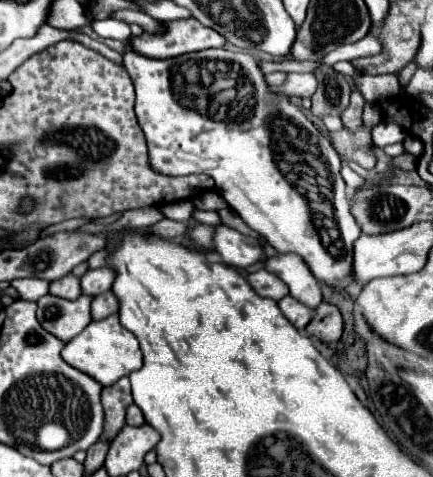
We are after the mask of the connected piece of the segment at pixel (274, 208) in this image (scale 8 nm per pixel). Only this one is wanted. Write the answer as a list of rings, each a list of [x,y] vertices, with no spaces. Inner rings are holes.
[[[219,48],[219,50],[201,50],[201,52],[193,52],[193,54],[183,54],[183,56],[167,58],[167,60],[153,60],[153,58],[141,58],[139,54],[133,54],[133,52],[127,50],[127,52],[123,54],[123,64],[127,64],[127,72],[129,72],[129,76],[131,76],[131,80],[133,80],[133,86],[135,86],[135,94],[137,94],[137,98],[135,98],[135,114],[137,114],[139,126],[141,126],[141,130],[143,130],[143,134],[145,134],[145,140],[147,140],[149,164],[151,164],[151,168],[153,168],[155,172],[165,174],[165,176],[187,176],[187,174],[197,174],[197,172],[209,174],[209,176],[215,180],[215,188],[217,188],[217,192],[225,198],[225,202],[243,218],[243,222],[245,222],[251,230],[255,230],[257,234],[261,234],[277,252],[281,252],[281,254],[287,254],[287,252],[299,254],[299,256],[303,258],[303,262],[309,266],[309,270],[315,274],[315,278],[319,278],[321,284],[331,286],[331,288],[337,290],[337,292],[345,292],[345,290],[349,290],[351,286],[357,284],[357,282],[353,282],[353,278],[349,278],[349,270],[353,268],[353,266],[351,266],[351,264],[353,264],[353,242],[361,236],[361,228],[357,226],[355,218],[351,216],[351,206],[349,206],[347,194],[345,194],[345,182],[343,182],[343,178],[341,178],[341,174],[339,174],[341,160],[339,160],[337,152],[333,150],[331,142],[329,142],[329,140],[305,118],[305,114],[303,114],[297,106],[293,106],[293,104],[291,104],[287,98],[283,98],[283,96],[269,94],[267,82],[265,82],[265,78],[263,78],[261,68],[259,68],[259,58],[257,58],[257,56],[251,56],[251,54],[247,54],[247,52],[231,52],[231,50]],[[277,116],[289,120],[289,122],[295,124],[299,130],[305,130],[305,134],[307,134],[307,136],[315,142],[315,146],[319,148],[319,150],[315,152],[315,156],[327,166],[327,170],[329,170],[329,180],[331,180],[331,182],[329,182],[331,186],[329,186],[327,194],[323,194],[319,200],[309,200],[309,198],[301,196],[301,194],[285,180],[285,176],[281,174],[281,170],[279,170],[279,166],[277,166],[277,162],[275,162],[273,140],[271,140],[271,124],[273,124],[273,120],[275,120]]]

